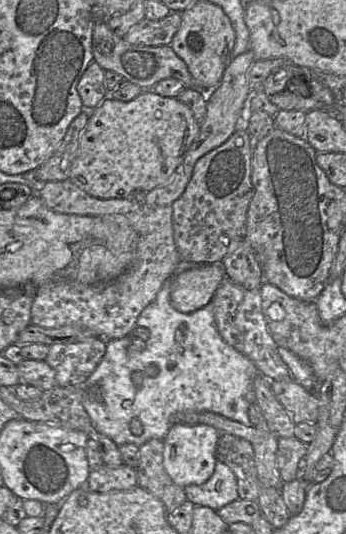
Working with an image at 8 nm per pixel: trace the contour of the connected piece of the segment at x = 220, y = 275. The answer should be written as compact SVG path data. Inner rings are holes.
M207 263L174 275L171 305L182 313L203 308L212 300L224 277L224 269L219 263Z

